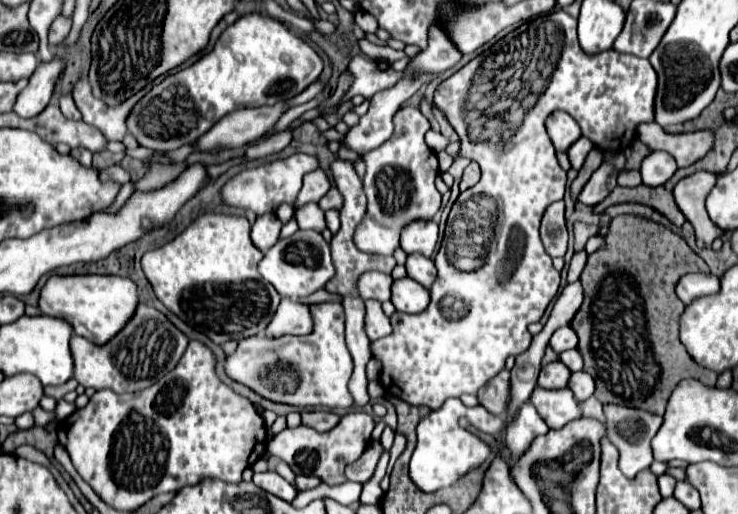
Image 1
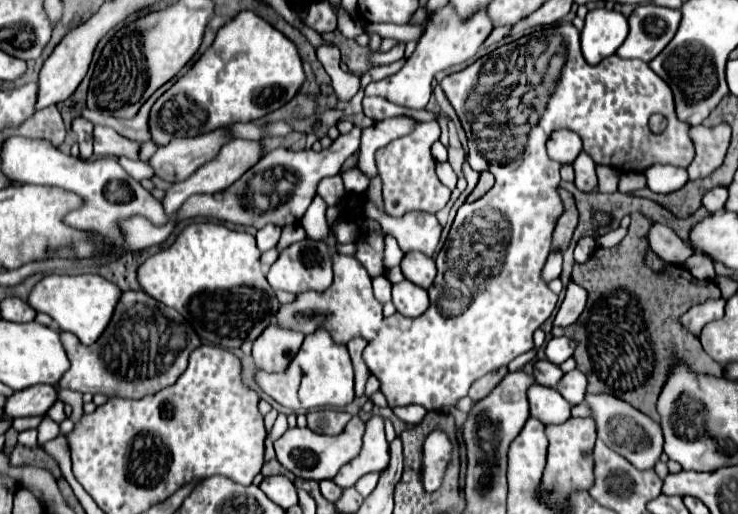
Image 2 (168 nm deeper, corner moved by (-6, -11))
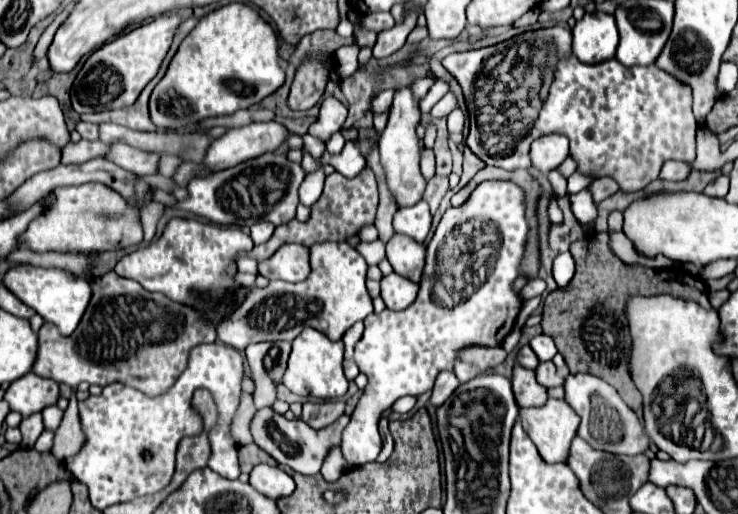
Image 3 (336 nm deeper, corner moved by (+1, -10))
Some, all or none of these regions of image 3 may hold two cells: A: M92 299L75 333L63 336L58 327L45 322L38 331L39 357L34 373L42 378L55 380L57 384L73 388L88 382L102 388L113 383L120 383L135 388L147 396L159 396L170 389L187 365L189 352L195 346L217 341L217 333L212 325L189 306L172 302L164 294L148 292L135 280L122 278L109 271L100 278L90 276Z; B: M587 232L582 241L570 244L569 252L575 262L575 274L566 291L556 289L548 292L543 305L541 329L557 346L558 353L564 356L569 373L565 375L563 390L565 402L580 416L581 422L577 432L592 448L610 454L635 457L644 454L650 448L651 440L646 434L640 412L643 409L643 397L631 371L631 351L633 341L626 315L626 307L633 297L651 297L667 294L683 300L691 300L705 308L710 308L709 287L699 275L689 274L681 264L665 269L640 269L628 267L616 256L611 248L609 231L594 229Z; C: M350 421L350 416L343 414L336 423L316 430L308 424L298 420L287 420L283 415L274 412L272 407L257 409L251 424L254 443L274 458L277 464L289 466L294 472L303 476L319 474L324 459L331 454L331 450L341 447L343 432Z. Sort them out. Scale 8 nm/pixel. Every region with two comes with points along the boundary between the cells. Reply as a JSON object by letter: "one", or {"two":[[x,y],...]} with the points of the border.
{"A":"one","B":{"two":[[569,373],[591,373],[603,379],[617,392],[626,404],[639,414]]},"C":"one"}

